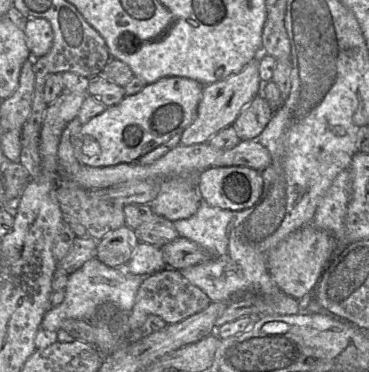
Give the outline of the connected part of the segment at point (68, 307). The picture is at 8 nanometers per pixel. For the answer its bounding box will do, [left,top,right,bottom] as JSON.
[41,257,147,331]

